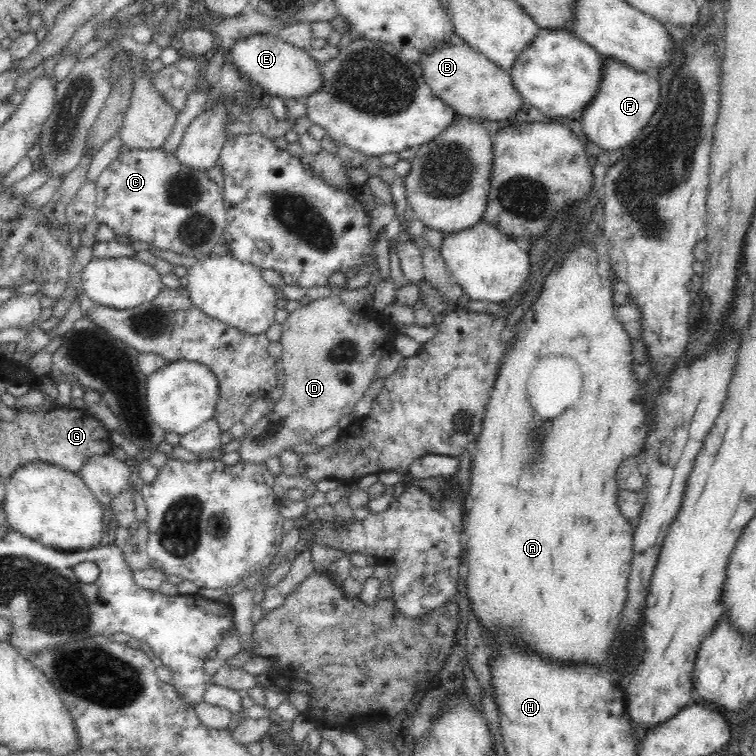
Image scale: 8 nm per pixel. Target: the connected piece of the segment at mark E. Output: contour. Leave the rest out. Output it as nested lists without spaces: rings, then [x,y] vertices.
[[[256,33],[240,37],[229,46],[233,65],[239,74],[248,76],[256,84],[260,84],[267,92],[267,97],[278,95],[283,99],[296,98],[312,94],[322,84],[317,61],[309,56],[307,49],[298,48],[286,42],[276,33]]]

